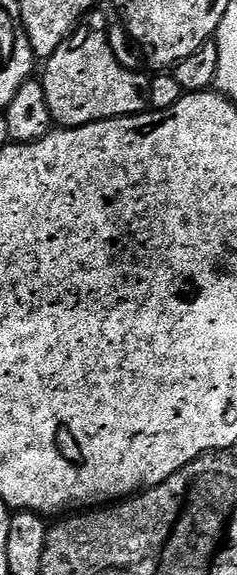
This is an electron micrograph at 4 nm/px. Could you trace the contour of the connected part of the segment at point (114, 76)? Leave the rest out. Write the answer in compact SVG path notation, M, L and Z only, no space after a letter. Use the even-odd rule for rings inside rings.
M93 23L89 31L74 30L66 43L50 59L44 60L45 104L53 115L54 124L62 128L82 127L104 119L121 119L124 115L139 115L146 110L147 95L143 83L133 71L117 60L109 35Z

